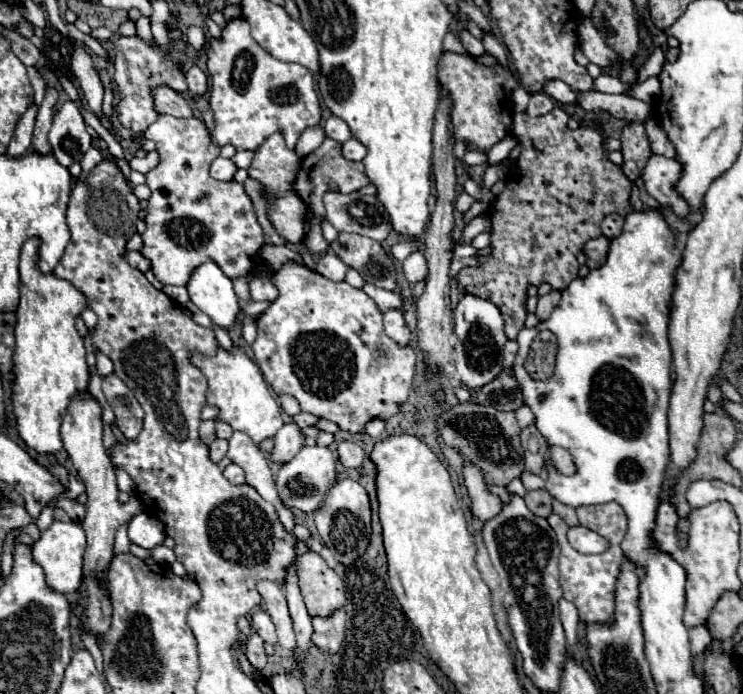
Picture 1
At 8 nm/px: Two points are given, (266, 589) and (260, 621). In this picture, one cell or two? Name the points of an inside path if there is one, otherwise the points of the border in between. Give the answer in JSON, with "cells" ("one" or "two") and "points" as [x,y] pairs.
{"cells":"two","points":[[261,609],[263,609],[267,614],[269,614],[271,620],[273,621],[273,624],[275,625],[278,641],[280,644],[280,650]]}

